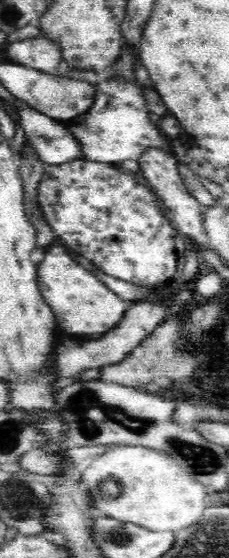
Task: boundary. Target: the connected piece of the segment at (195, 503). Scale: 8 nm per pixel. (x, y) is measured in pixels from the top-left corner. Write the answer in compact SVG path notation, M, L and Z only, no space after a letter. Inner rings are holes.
M114 446L96 457L83 472L83 482L94 491L92 514L140 524L155 532L192 526L206 508L206 488L177 465L166 453L142 446Z

